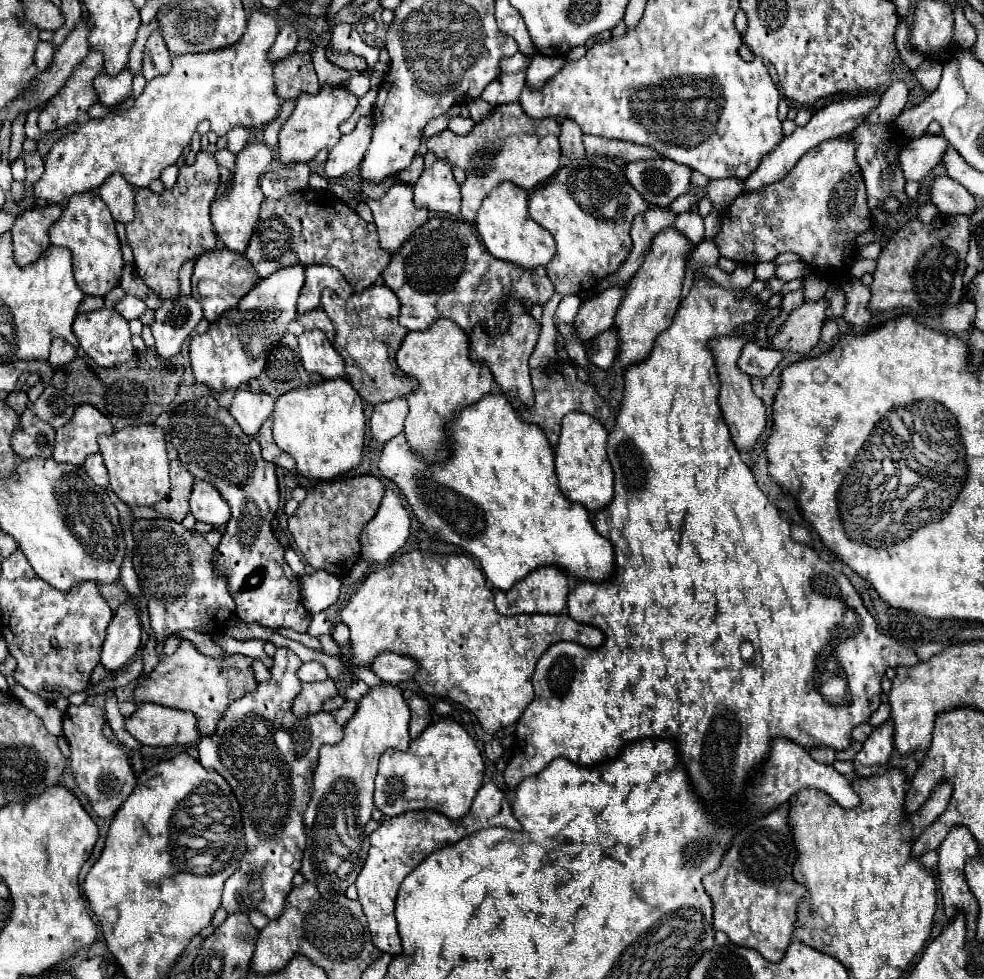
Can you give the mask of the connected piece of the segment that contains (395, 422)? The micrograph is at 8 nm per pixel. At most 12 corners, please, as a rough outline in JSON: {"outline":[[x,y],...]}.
{"outline":[[406,399],[374,407],[370,431],[386,443],[404,429]]}

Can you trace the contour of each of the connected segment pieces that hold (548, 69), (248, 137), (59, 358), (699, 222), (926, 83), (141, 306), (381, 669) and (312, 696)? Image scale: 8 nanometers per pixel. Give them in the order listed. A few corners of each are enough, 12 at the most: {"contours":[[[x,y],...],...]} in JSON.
{"contours":[[[532,57],[526,85],[542,89],[566,63],[566,57]],[[244,127],[226,133],[230,153],[238,153],[254,133]],[[64,339],[52,341],[48,363],[52,367],[66,365],[76,357]],[[698,211],[680,213],[674,227],[694,247],[704,237],[704,219]],[[924,59],[914,71],[924,91],[932,93],[942,75],[942,63]],[[134,295],[114,305],[122,317],[138,319],[146,311],[146,303]],[[382,653],[372,671],[386,683],[412,679],[420,665],[412,657]],[[330,679],[302,683],[292,713],[298,719],[322,711],[322,703],[338,693]]]}

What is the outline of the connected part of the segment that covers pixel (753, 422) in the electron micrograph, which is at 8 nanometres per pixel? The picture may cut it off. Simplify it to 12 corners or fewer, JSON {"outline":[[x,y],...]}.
{"outline":[[716,337],[720,409],[740,453],[752,455],[766,409],[738,369],[748,339]]}

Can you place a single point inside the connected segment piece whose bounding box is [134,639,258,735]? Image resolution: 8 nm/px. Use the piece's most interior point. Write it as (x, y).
(187, 679)

